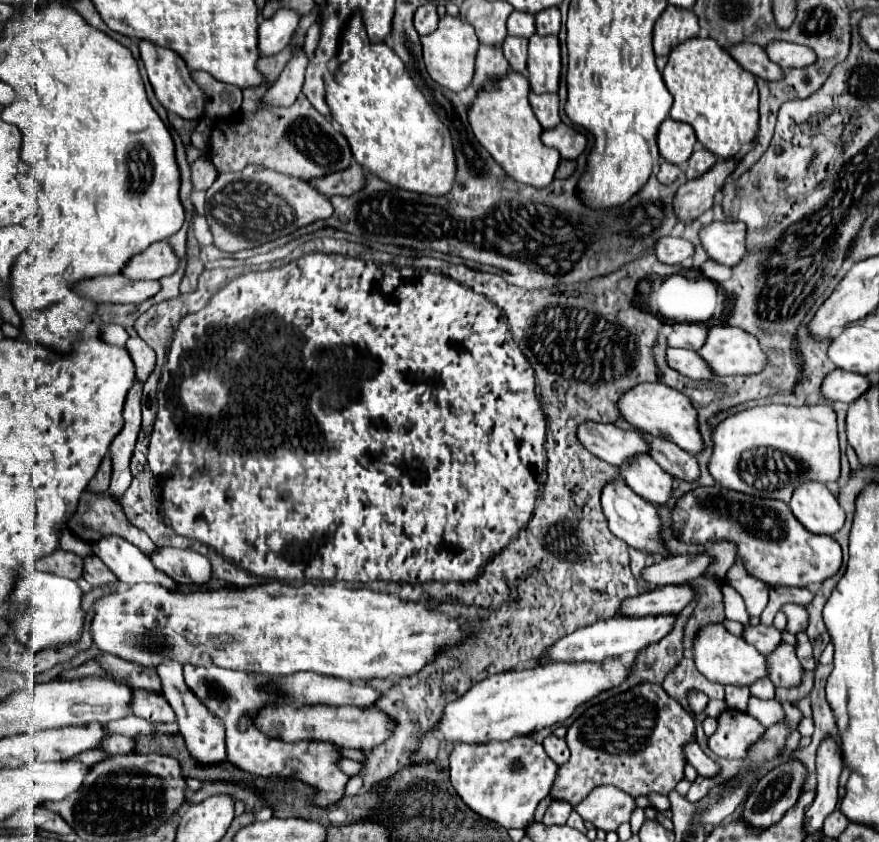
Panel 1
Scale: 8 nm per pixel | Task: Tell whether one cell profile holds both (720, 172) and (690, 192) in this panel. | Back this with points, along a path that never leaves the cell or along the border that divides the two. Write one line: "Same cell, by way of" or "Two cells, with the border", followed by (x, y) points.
Same cell, by way of (703, 184)

